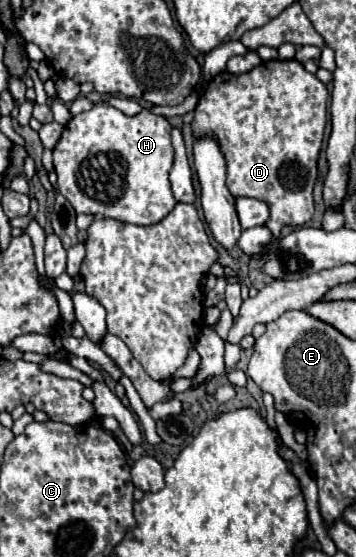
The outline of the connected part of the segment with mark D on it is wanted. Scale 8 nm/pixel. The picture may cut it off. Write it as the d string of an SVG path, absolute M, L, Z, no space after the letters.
M277 59L277 61L263 61L259 67L255 67L249 73L243 73L243 75L231 75L231 73L223 71L221 75L217 75L215 79L209 81L207 89L203 91L203 97L199 99L199 103L195 107L195 117L191 121L193 135L213 135L221 143L221 151L227 161L227 187L229 187L231 195L233 197L255 197L255 199L265 201L271 209L267 227L273 231L275 237L279 237L283 225L301 227L313 217L313 185L317 179L317 159L319 159L319 151L323 145L323 131L325 131L325 121L327 121L327 97L329 97L327 87L315 75L307 73L305 67L297 59L289 59L289 61Z

